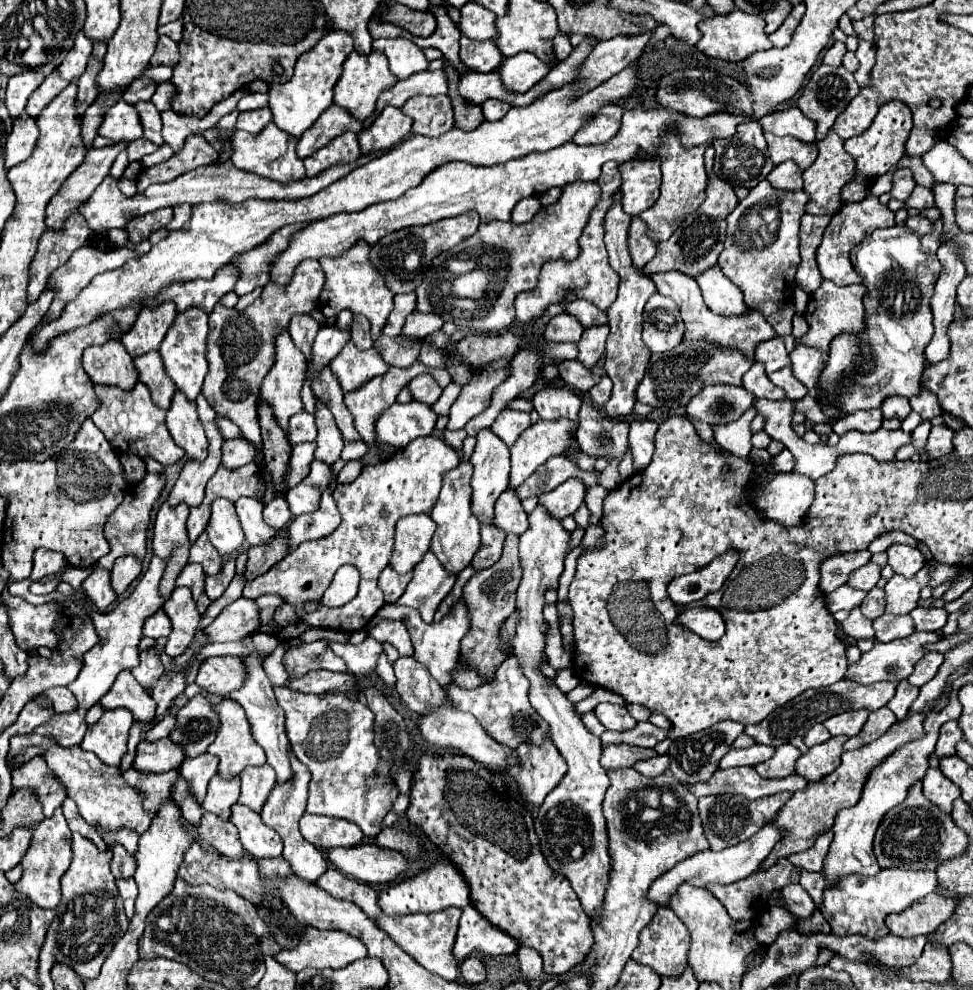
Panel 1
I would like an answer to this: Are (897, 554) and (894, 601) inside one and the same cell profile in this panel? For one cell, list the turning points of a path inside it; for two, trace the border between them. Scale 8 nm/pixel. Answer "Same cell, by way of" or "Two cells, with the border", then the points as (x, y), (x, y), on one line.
Two cells, with the border (895, 574), (902, 575), (907, 579), (912, 579), (927, 563)

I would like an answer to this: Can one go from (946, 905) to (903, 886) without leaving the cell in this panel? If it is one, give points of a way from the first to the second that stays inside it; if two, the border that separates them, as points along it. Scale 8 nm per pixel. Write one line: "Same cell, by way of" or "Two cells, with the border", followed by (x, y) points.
Two cells, with the border (886, 922), (886, 918), (889, 915), (900, 913), (910, 908), (915, 901), (921, 900), (923, 897), (929, 896), (929, 893), (937, 890)

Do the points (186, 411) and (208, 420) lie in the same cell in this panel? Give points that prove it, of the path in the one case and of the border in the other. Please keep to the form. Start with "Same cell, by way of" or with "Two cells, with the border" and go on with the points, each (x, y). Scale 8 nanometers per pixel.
Two cells, with the border (188, 460), (195, 460), (199, 463), (202, 463), (207, 458), (208, 455), (209, 442), (203, 424), (199, 419), (195, 401)

